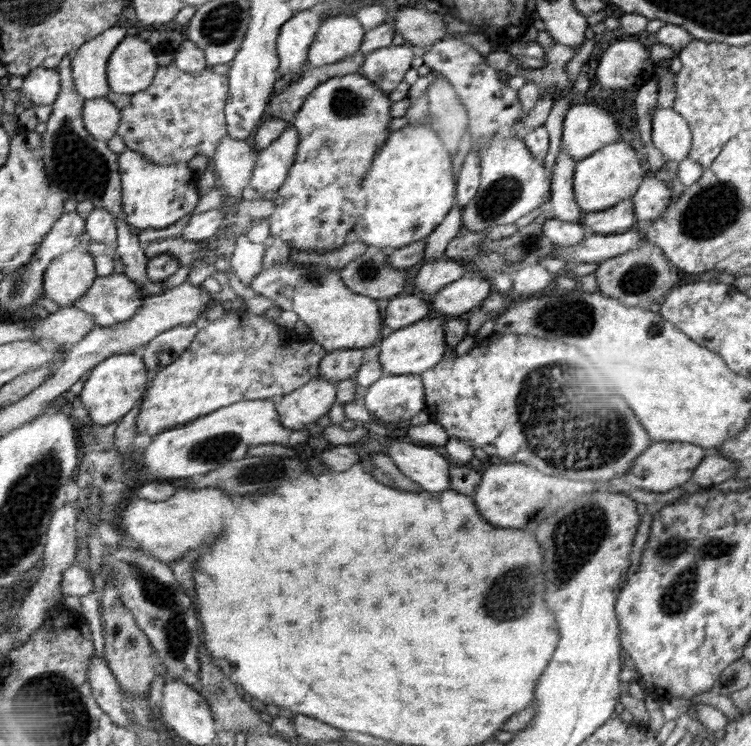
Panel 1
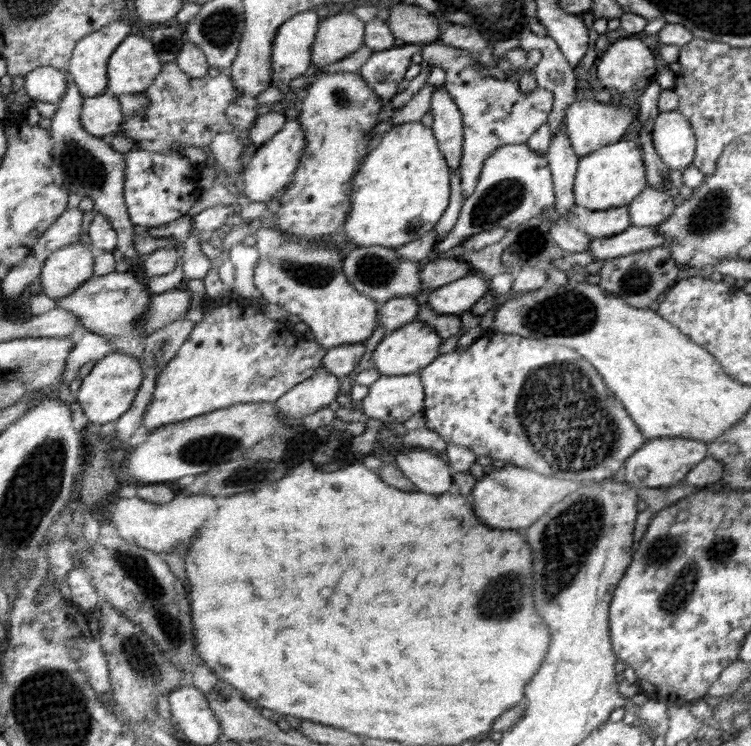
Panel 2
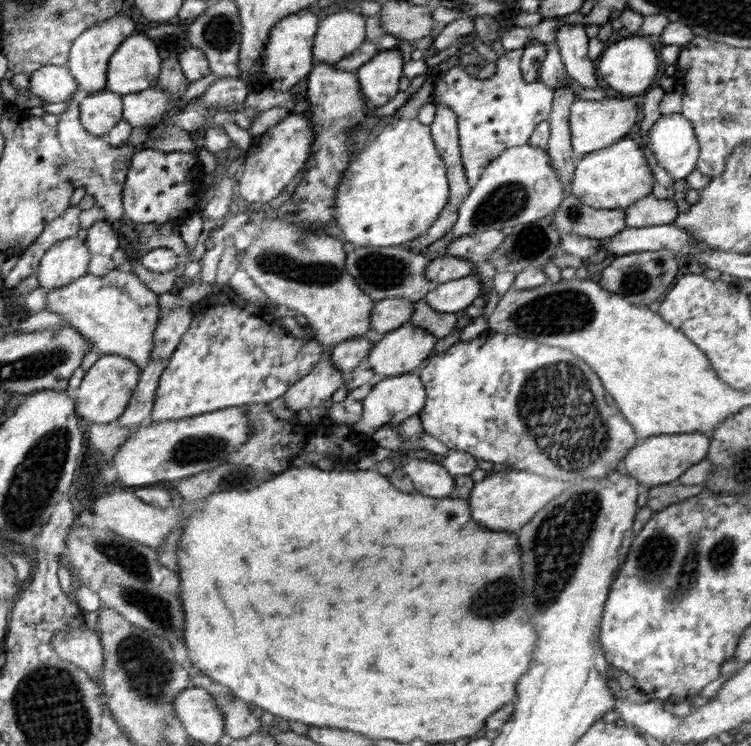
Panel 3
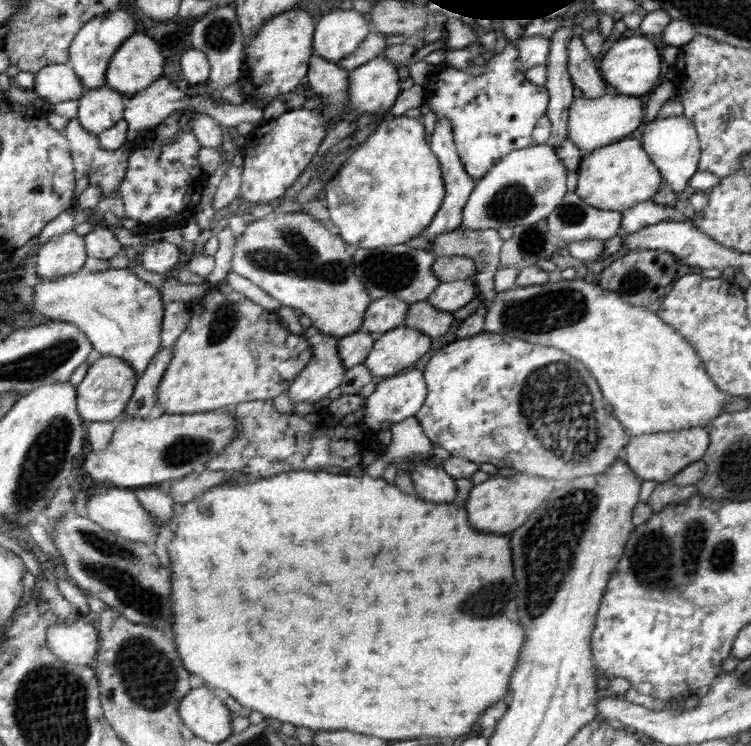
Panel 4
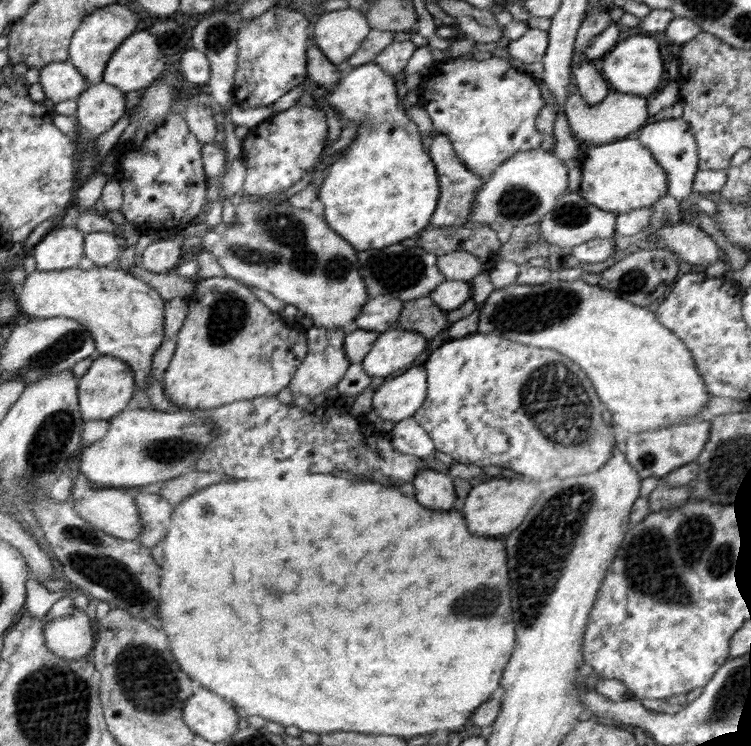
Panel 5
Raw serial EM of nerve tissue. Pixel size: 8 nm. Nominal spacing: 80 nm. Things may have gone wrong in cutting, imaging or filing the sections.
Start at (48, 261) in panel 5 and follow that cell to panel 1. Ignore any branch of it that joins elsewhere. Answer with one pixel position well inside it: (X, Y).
(72, 276)

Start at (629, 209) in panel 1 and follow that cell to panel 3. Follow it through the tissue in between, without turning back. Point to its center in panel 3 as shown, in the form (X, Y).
(573, 218)

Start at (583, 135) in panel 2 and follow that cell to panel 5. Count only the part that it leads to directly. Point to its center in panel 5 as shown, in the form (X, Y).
(620, 115)

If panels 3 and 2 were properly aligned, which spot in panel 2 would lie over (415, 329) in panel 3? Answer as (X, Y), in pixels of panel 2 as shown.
(415, 329)

